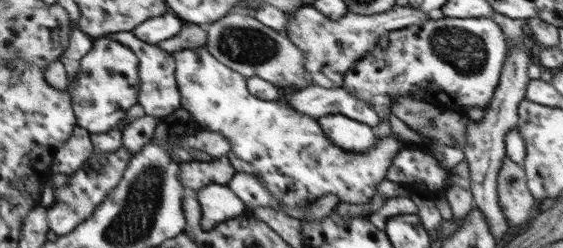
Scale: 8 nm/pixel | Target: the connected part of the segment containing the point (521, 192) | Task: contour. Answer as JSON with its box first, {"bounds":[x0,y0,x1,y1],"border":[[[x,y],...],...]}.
{"bounds":[497,156,535,227],"border":[[[507,156],[498,174],[497,192],[500,207],[507,217],[509,227],[528,221],[535,197],[528,189],[523,166],[514,163]]]}

